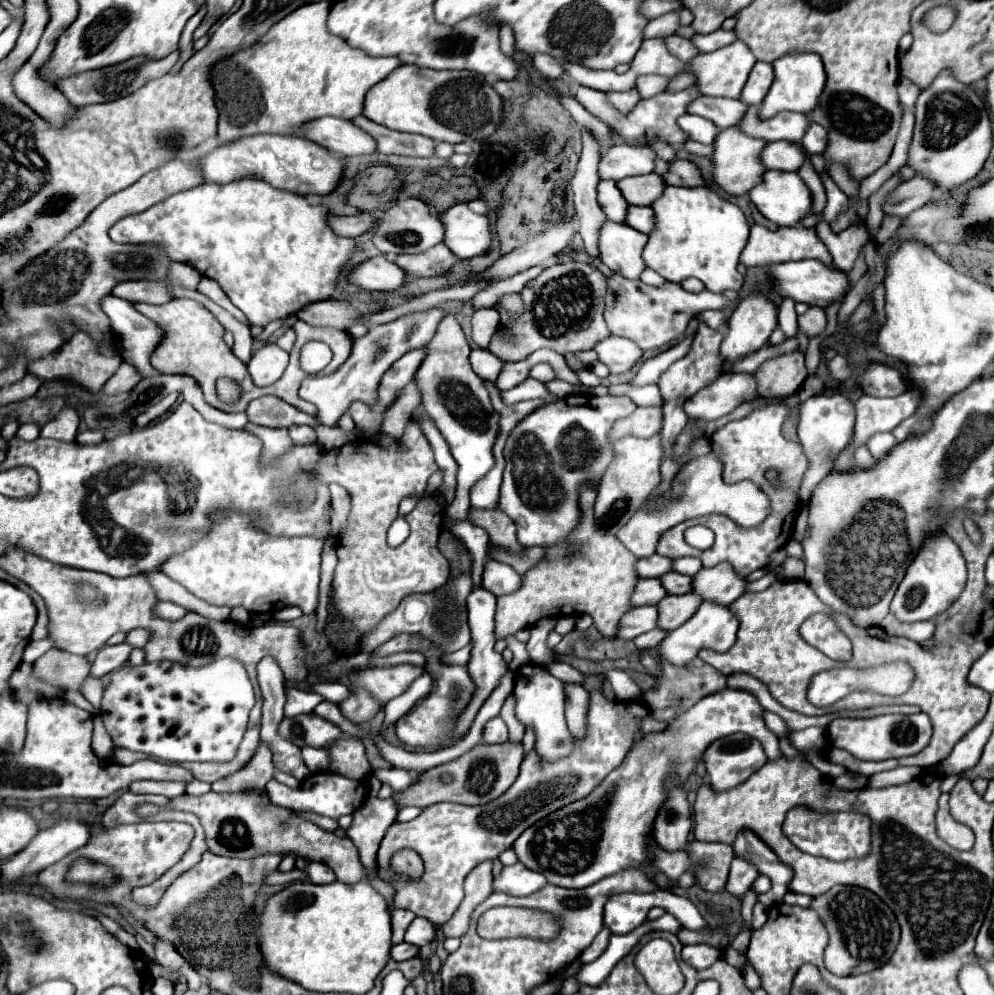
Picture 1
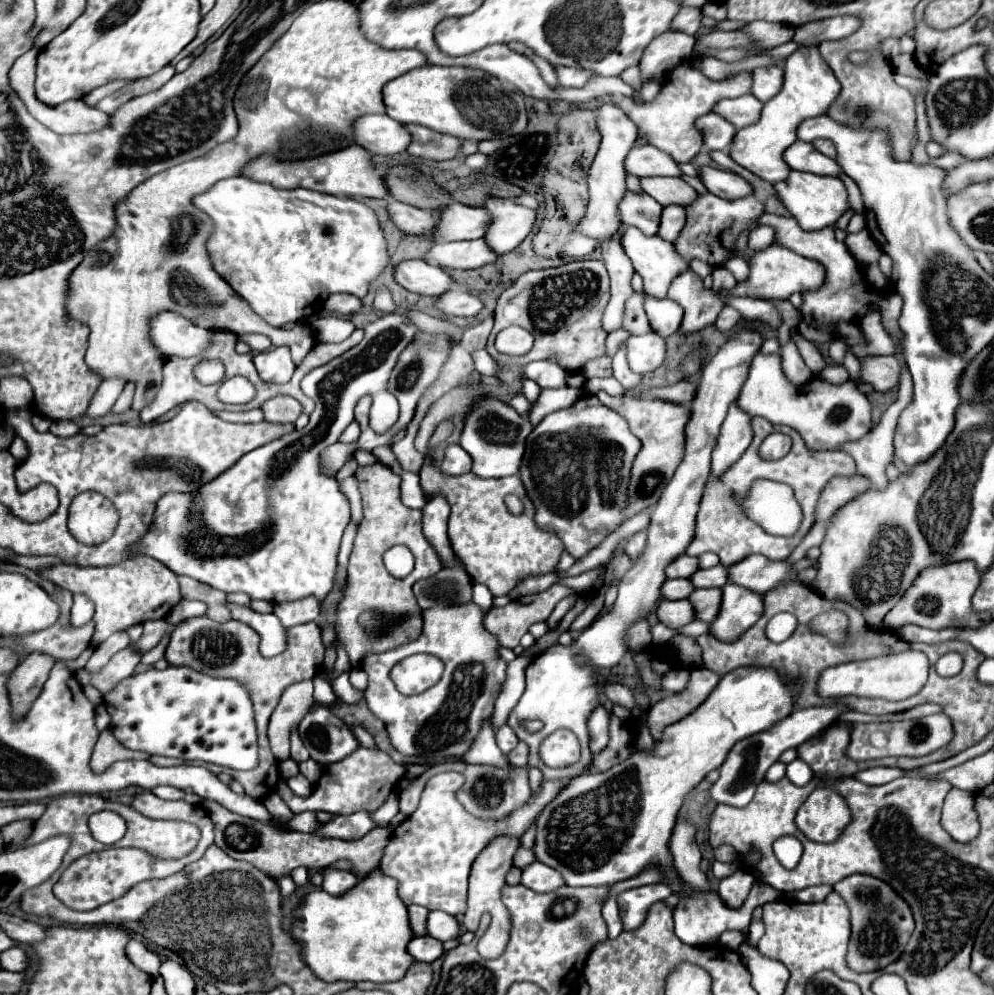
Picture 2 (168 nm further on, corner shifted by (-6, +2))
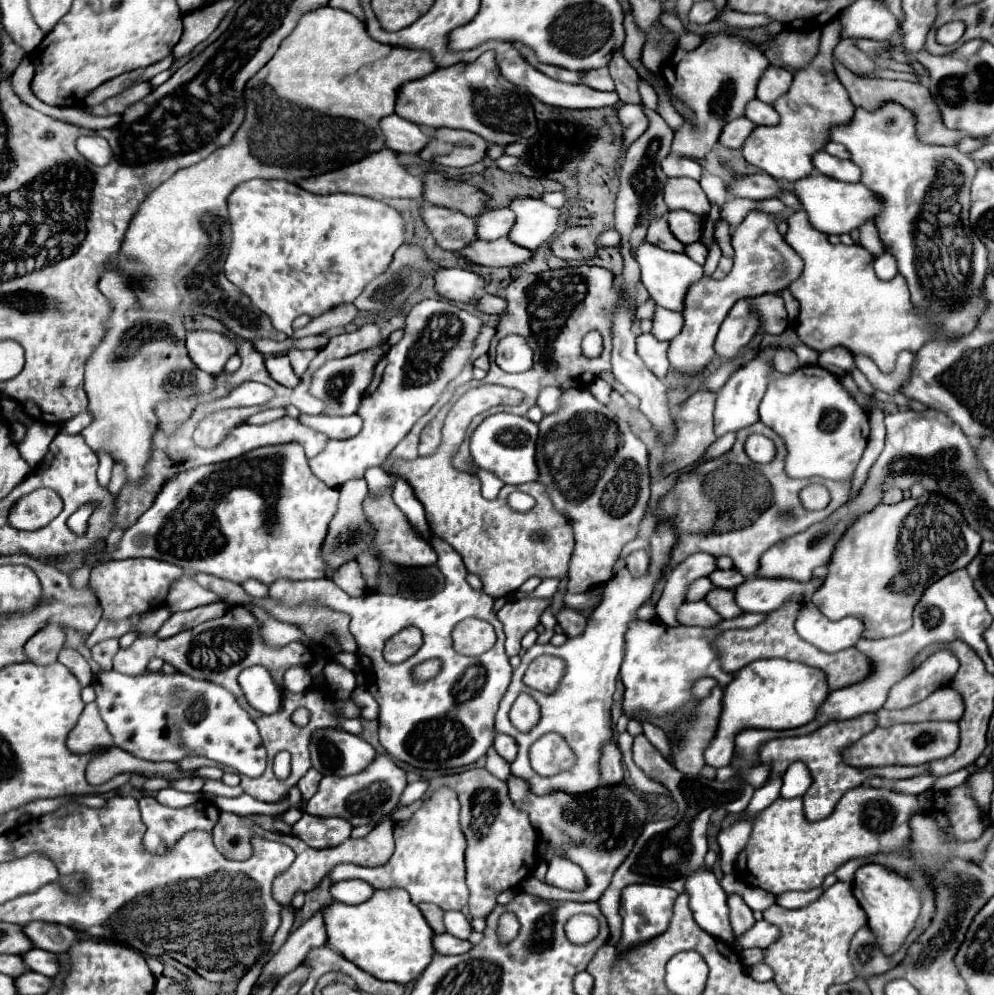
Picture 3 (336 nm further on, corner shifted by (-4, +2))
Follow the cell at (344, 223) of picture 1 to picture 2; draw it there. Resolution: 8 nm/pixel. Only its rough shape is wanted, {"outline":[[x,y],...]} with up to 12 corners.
{"outline":[[389,199],[387,213],[407,235],[429,233],[431,211]]}

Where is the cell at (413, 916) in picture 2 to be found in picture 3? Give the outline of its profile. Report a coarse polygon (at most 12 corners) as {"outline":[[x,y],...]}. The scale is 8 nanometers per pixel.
{"outline":[[431,903],[419,905],[423,917],[437,933],[445,933],[443,909]]}

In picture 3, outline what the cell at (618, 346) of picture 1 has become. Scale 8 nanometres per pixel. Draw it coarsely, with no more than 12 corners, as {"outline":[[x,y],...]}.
{"outline":[[637,337],[637,353],[663,379],[669,371],[669,343]]}

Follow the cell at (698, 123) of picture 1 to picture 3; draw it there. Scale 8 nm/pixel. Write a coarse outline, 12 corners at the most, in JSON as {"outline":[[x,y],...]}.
{"outline":[[747,117],[723,127],[719,143],[731,149],[743,147],[757,125]]}

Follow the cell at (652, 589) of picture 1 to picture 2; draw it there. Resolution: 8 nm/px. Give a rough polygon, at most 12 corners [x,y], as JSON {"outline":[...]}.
{"outline":[[673,579],[661,585],[661,597],[683,599],[695,587],[689,579]]}

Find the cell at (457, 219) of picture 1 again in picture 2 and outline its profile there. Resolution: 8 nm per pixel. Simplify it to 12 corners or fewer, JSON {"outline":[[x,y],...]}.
{"outline":[[489,197],[483,239],[495,255],[513,251],[533,229],[535,211]]}

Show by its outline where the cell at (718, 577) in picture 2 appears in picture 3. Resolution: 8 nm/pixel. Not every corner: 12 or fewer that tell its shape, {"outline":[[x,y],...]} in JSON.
{"outline":[[717,569],[709,579],[715,587],[735,589],[745,581],[737,569]]}

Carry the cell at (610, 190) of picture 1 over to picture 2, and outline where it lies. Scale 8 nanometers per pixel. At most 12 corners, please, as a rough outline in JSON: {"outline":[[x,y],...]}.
{"outline":[[625,191],[621,221],[657,235],[659,209],[645,193]]}

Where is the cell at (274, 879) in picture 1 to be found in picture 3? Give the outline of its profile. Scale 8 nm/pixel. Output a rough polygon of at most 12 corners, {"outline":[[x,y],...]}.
{"outline":[[439,789],[393,827],[381,867],[331,881],[405,889],[415,905],[467,905],[459,803]]}

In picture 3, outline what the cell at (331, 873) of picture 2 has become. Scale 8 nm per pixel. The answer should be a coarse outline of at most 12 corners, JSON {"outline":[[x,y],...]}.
{"outline":[[359,879],[335,883],[331,893],[337,901],[357,905],[375,889]]}

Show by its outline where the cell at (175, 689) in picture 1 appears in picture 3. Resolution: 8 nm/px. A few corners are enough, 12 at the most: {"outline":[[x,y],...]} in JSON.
{"outline":[[93,673],[115,745],[265,771],[257,725],[221,685]]}

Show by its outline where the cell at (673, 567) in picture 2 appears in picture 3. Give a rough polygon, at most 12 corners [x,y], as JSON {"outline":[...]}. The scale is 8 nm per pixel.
{"outline":[[693,553],[669,571],[657,617],[677,625],[687,587],[717,569],[709,553]]}

